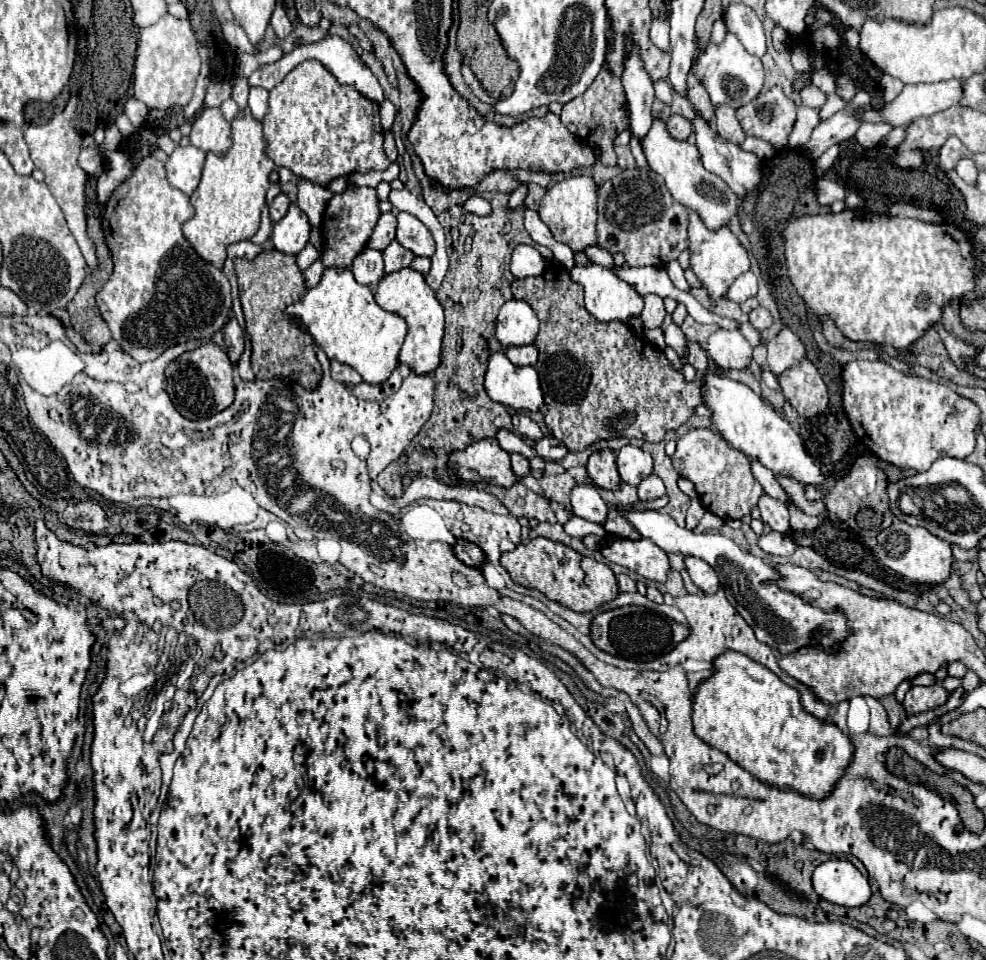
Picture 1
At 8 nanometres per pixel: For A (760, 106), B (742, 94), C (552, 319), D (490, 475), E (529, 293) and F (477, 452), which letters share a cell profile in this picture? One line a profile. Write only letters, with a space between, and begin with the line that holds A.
A
B
C E
D F

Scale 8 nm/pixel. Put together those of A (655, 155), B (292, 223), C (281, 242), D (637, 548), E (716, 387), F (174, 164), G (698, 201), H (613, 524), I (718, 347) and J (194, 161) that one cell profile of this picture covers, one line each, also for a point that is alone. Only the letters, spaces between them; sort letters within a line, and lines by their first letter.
A G
B C
D
E
F J
H
I

